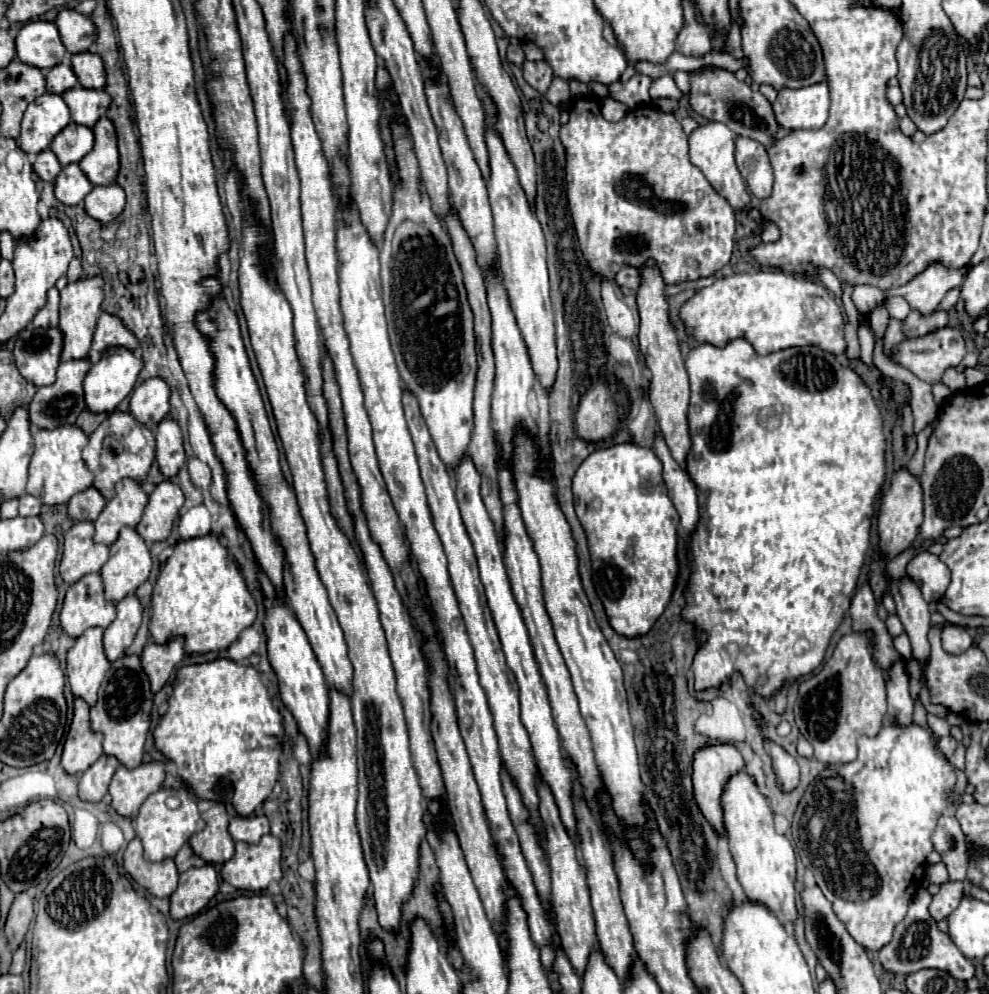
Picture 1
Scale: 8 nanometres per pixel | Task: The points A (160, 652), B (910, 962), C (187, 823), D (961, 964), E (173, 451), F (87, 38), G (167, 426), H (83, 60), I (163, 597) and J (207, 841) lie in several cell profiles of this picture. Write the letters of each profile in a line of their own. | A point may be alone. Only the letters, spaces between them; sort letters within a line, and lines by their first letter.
A
B D
C
E G
F
H
I
J

